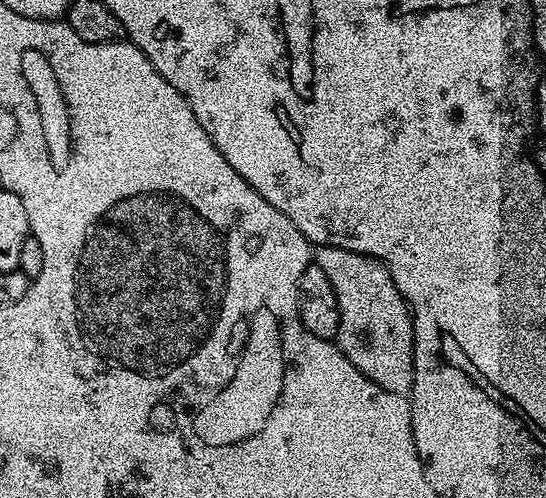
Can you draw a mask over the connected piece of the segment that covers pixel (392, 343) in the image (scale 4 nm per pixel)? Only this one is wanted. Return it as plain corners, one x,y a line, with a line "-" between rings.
315,247
313,263
325,271
340,309
337,345
381,389
410,396
415,380
415,338
411,308
401,297
389,269
379,260
349,249

